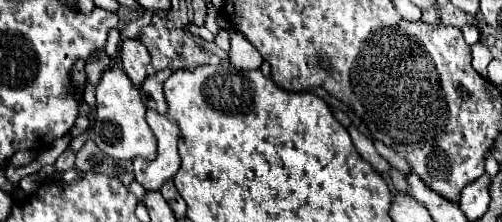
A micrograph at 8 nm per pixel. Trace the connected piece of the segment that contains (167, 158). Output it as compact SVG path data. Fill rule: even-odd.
M147 109L147 125L157 137L157 157L153 161L135 157L133 173L147 191L157 191L167 179L175 177L177 169L181 167L181 157L177 153L179 129L175 129L175 123L169 117L151 109Z

